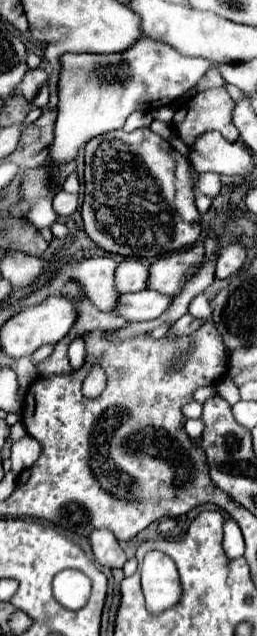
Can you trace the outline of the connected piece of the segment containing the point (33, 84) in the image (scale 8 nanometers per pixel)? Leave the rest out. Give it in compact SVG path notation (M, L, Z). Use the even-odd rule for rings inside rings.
M43 68L29 70L29 72L25 74L23 82L19 84L19 90L21 90L21 94L25 96L27 102L31 102L31 100L37 96L37 92L41 90L41 86L47 84L47 78L49 78L49 76L47 76L47 72L45 72Z

